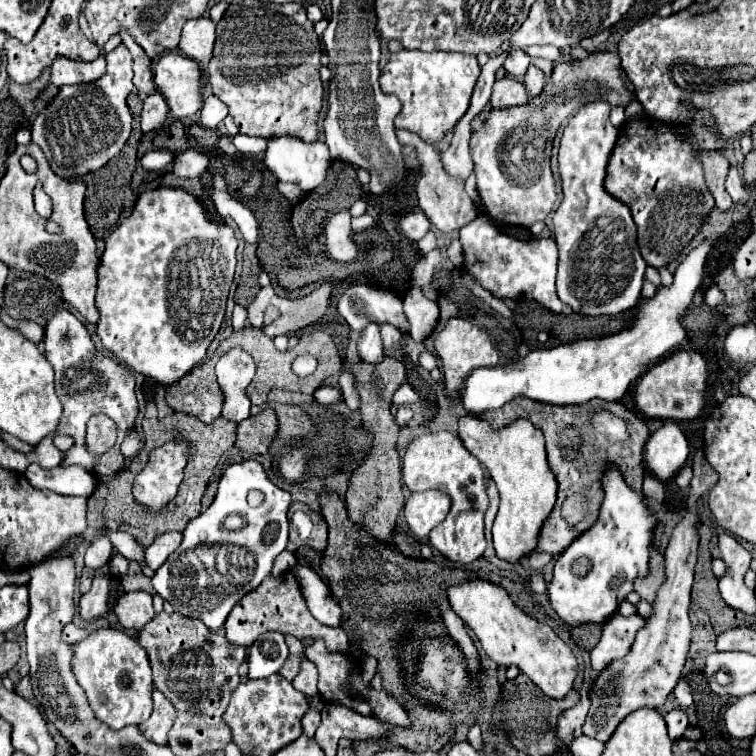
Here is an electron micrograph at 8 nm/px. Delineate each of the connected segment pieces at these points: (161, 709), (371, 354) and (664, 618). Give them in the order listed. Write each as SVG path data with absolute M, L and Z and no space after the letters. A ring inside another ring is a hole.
M154 688L152 692L152 698L154 698L154 712L152 716L142 722L138 728L140 732L152 740L154 744L168 744L168 732L174 724L174 718L176 718L176 712L174 712L174 706L172 702L160 692Z
M368 324L366 330L362 330L362 336L358 340L358 354L364 362L378 364L384 356L382 352L382 336L378 324Z
M702 452L694 456L692 468L694 468L694 478L692 478L692 492L688 496L688 514L676 526L670 538L670 544L664 552L666 580L656 592L656 600L652 604L652 616L648 616L646 624L638 630L630 652L624 658L610 662L610 666L606 666L598 674L598 678L592 682L590 710L584 720L582 732L600 742L606 742L616 730L616 726L630 712L642 706L660 708L682 676L682 668L684 668L684 662L690 650L690 638L692 638L688 606L690 606L690 594L692 594L692 584L694 584L694 564L696 564L696 548L698 548L696 500L704 496L718 478L716 472L704 460Z

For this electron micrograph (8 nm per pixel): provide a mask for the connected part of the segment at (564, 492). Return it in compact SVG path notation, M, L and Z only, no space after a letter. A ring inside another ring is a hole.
M514 398L510 404L502 406L496 412L484 412L480 414L484 420L488 420L492 426L500 428L516 418L528 418L534 426L538 426L546 436L546 450L548 450L548 464L550 470L556 474L558 480L558 500L554 504L554 510L546 518L546 524L542 526L538 534L538 544L532 552L546 552L554 558L560 556L582 532L586 532L596 520L598 512L604 500L604 488L602 488L602 476L610 468L618 468L622 478L628 482L630 490L642 494L642 480L644 480L644 468L642 468L642 454L644 444L648 440L648 428L646 424L632 414L622 404L610 404L604 400L590 400L580 406L552 406L534 402L530 398ZM598 410L610 410L616 416L624 418L630 432L630 442L624 442L624 452L608 452L612 444L604 442L604 436L596 436L590 418Z

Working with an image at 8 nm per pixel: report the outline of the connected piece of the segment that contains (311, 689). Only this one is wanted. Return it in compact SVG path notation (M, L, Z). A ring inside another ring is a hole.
M302 658L300 672L292 680L292 684L294 684L296 690L304 692L308 698L312 698L312 696L318 694L318 688L316 688L316 668L314 668L314 664L310 664L308 658Z

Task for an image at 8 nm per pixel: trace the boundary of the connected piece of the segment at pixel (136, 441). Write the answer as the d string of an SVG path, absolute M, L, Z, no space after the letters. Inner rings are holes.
M130 428L130 436L122 442L122 454L124 456L136 456L142 450L142 438L138 436L138 428Z

